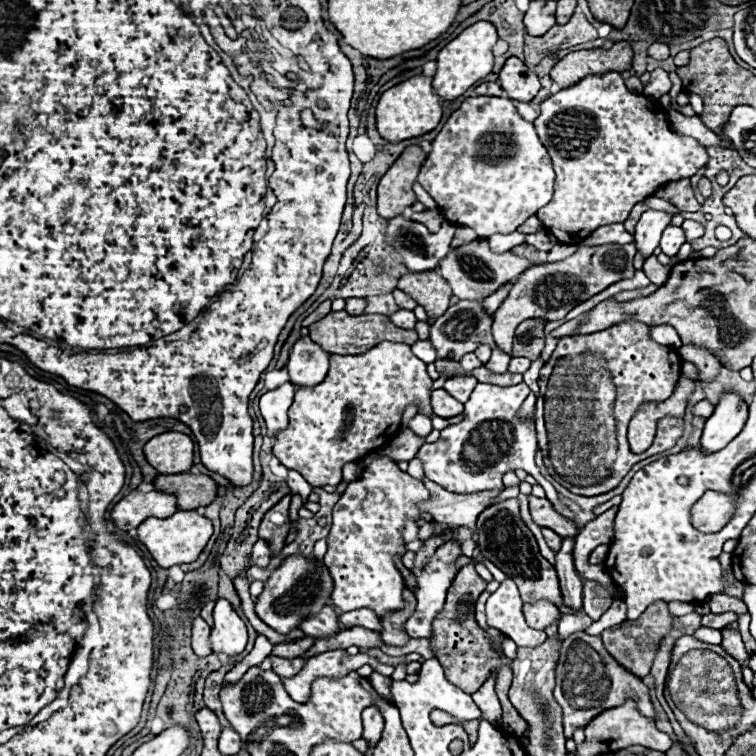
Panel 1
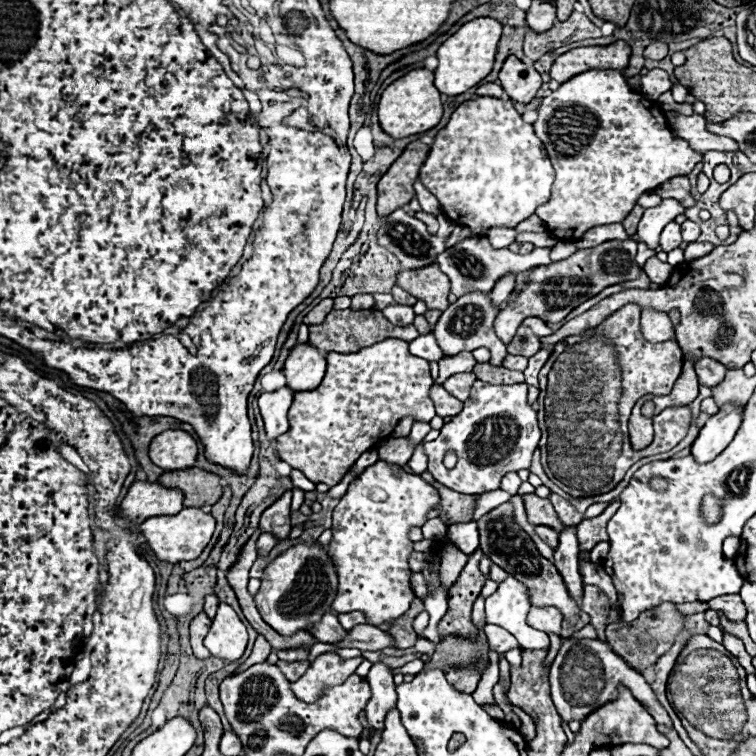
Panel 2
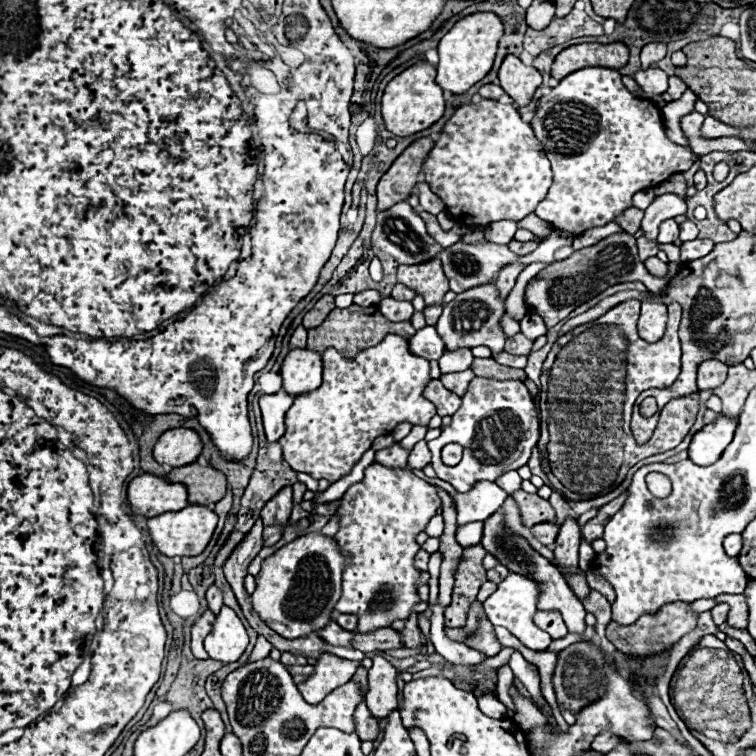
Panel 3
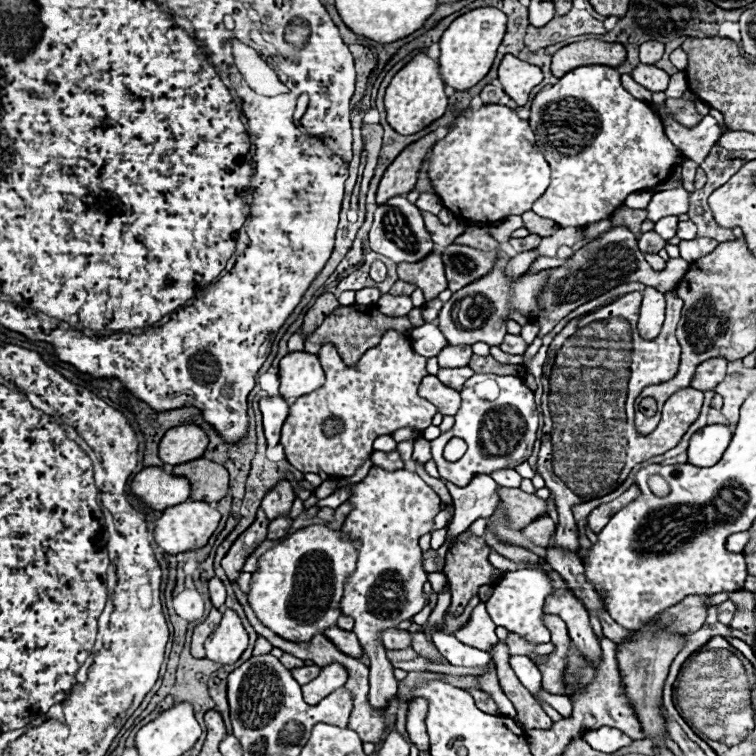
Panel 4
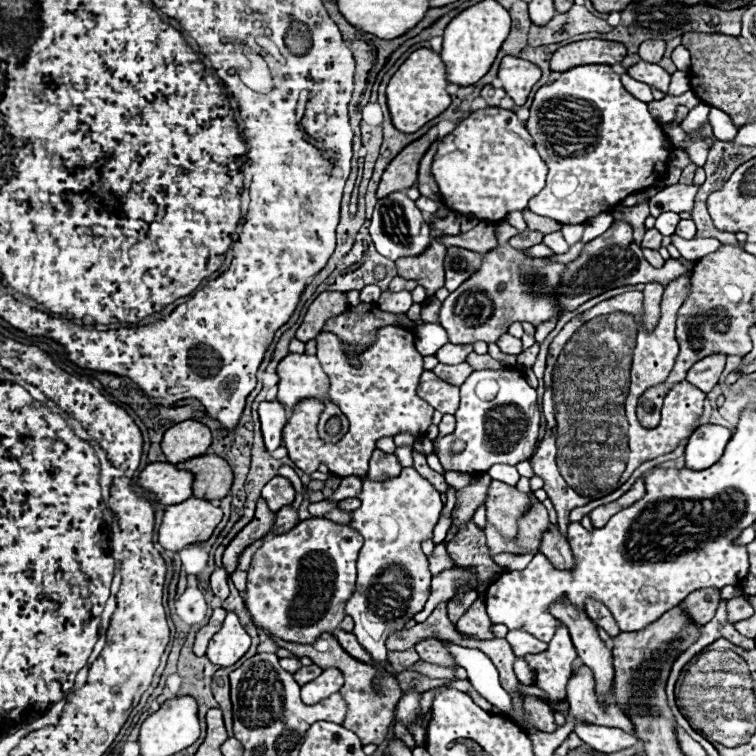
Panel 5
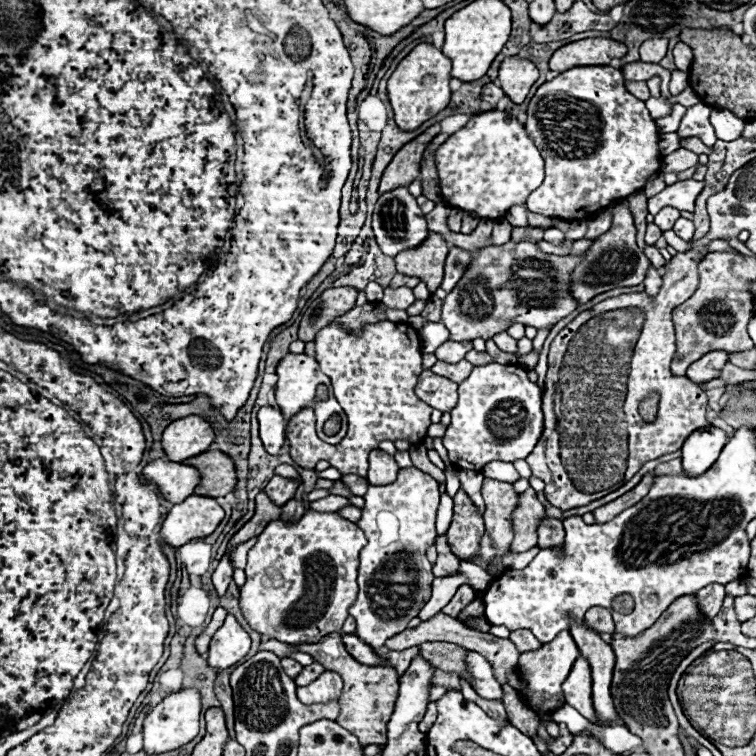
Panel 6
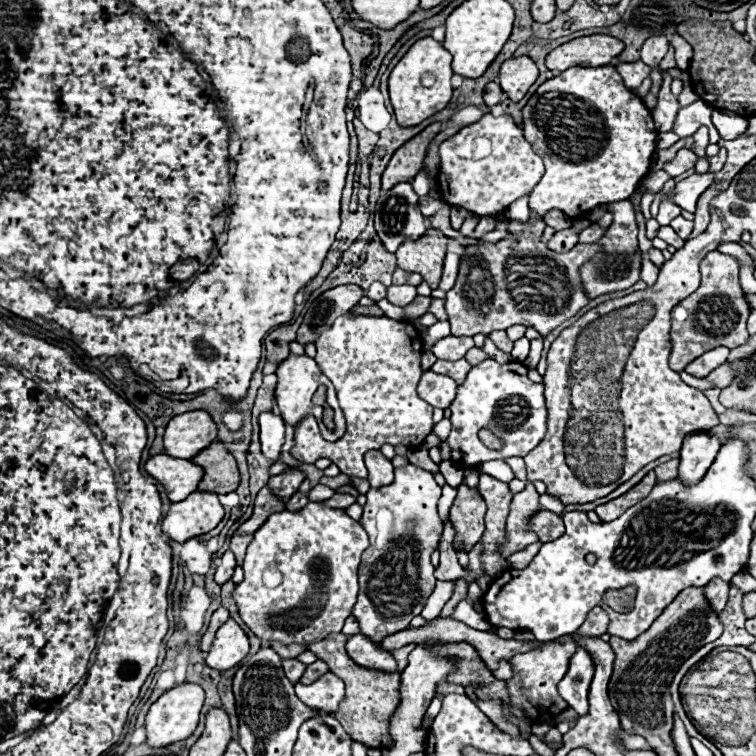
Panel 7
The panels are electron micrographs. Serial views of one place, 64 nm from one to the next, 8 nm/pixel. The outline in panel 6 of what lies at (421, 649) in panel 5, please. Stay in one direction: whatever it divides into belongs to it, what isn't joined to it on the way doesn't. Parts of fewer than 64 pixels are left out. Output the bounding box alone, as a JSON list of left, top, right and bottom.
[418,642,472,682]

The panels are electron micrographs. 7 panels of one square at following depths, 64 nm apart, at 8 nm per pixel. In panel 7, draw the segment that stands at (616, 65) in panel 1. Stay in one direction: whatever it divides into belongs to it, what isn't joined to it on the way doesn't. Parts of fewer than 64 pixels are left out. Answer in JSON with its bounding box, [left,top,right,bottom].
[546,34,624,70]

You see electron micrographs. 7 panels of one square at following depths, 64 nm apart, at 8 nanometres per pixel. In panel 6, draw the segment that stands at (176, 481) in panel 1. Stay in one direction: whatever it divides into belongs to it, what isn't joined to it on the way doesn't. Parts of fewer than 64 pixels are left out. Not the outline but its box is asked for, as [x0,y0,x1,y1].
[182,452,236,498]

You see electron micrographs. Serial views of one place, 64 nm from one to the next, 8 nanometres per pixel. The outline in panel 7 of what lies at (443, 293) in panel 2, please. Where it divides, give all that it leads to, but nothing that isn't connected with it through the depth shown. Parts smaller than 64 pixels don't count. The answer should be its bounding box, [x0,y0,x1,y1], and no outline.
[396,228,448,290]

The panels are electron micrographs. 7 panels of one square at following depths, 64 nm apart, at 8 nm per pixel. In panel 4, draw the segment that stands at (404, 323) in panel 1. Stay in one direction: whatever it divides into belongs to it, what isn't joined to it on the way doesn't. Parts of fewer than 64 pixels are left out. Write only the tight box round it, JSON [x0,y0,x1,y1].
[378,294,412,318]

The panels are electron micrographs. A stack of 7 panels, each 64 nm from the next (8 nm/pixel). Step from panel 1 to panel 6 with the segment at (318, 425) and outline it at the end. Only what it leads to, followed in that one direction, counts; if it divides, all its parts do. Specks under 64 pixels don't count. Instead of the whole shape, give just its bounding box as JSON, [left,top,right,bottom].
[286,322,432,476]

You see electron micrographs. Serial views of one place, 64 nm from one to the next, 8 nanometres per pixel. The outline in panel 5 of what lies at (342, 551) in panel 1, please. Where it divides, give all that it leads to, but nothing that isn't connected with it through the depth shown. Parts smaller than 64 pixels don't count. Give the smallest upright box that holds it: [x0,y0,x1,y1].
[346,468,444,674]

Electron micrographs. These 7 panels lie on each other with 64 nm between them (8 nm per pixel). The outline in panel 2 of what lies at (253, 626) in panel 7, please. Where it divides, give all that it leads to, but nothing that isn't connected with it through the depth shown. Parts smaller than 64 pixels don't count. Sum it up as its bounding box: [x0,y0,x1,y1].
[254,544,338,636]

